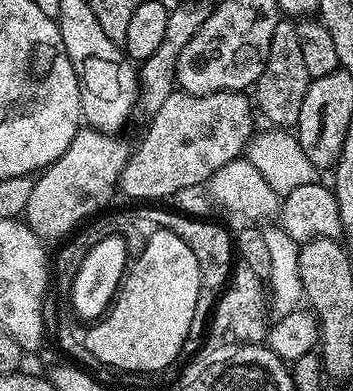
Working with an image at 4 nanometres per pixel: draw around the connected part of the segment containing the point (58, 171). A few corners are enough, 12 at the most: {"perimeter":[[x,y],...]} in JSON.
{"perimeter":[[78,129],[36,175],[23,221],[68,239],[106,209],[131,146]]}

